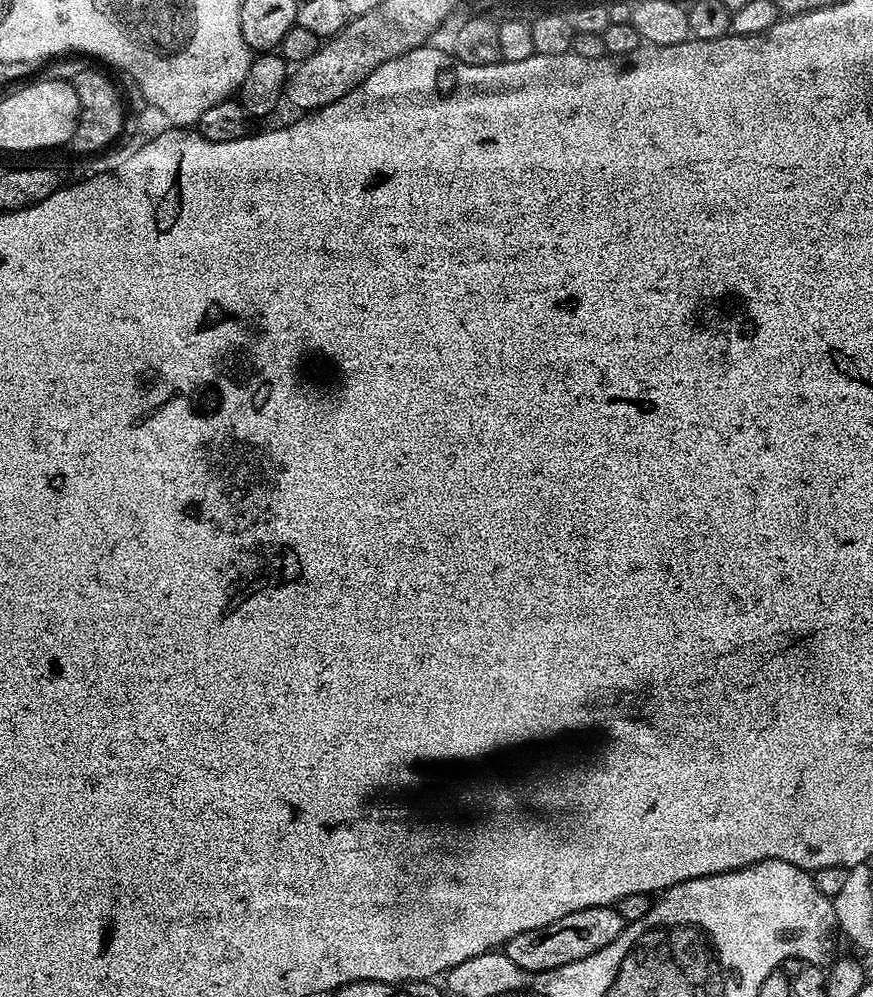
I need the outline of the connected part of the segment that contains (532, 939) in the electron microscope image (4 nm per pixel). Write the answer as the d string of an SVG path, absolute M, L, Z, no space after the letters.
M594 906L586 910L578 910L566 914L566 918L558 918L550 926L542 926L538 930L522 930L514 934L514 938L505 940L502 950L514 966L528 973L554 970L558 966L566 966L568 962L578 962L578 958L590 958L598 950L610 946L618 934L622 934L626 921L618 914L615 906L603 908Z

